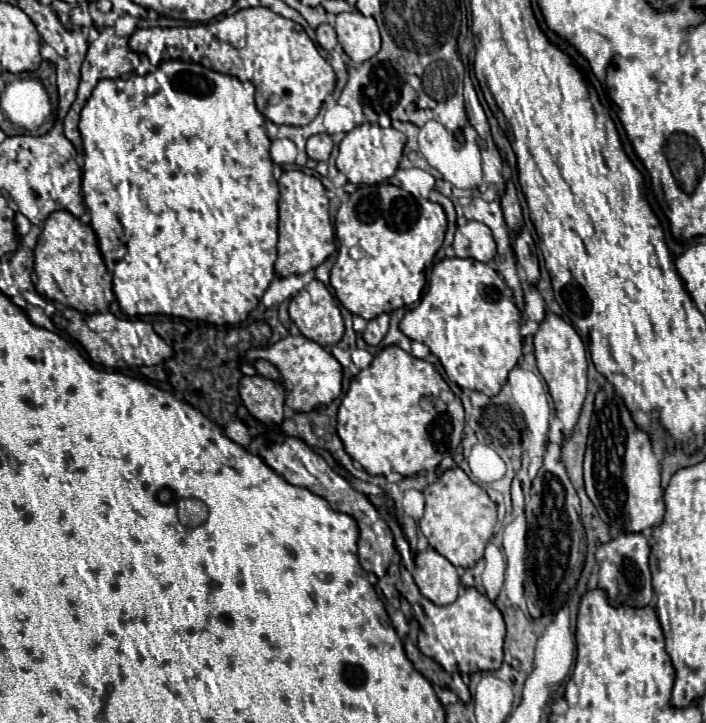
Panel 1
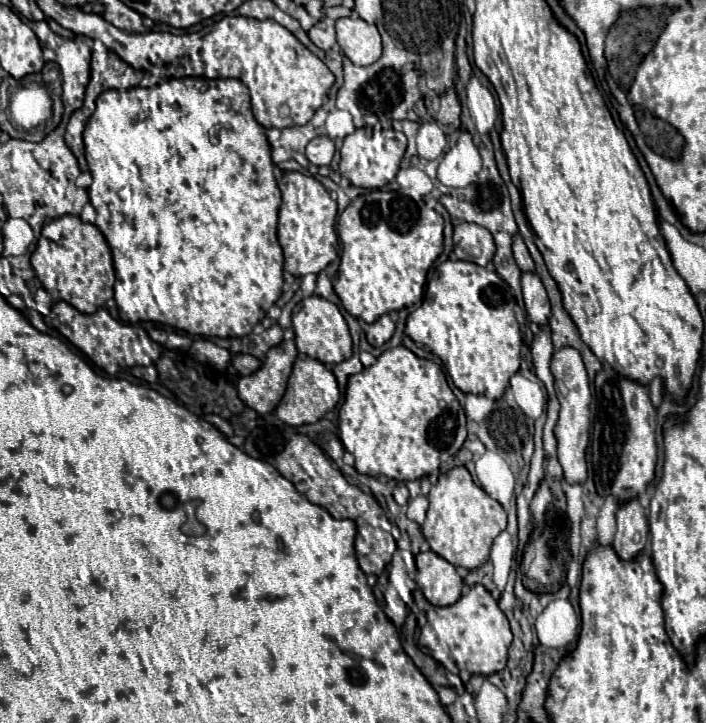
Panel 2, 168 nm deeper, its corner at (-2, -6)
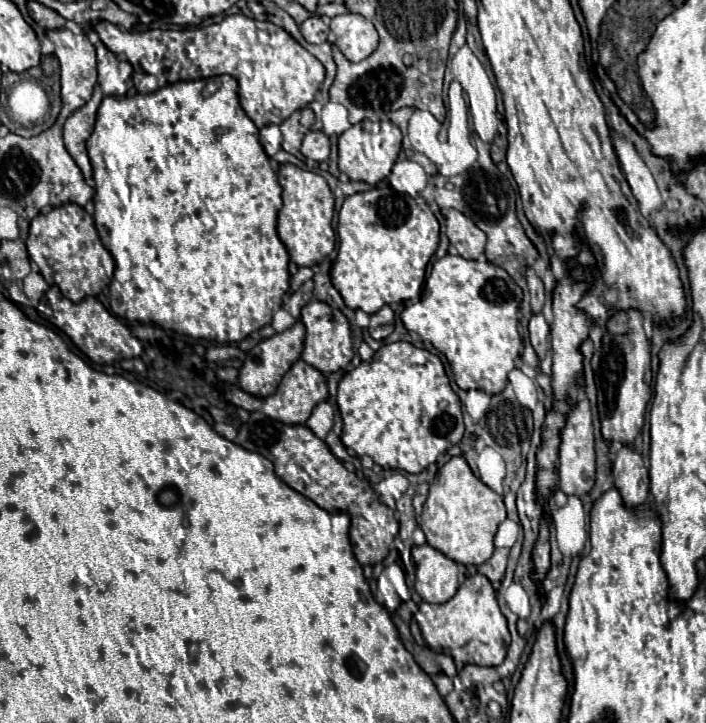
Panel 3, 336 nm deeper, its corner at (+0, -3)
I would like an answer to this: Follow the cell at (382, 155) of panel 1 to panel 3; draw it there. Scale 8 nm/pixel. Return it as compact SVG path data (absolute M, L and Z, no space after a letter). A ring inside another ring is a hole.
M361 121L357 125L351 125L345 133L338 137L338 168L341 173L349 175L353 181L365 181L369 185L379 183L391 173L391 167L399 155L401 149L401 129L391 121Z

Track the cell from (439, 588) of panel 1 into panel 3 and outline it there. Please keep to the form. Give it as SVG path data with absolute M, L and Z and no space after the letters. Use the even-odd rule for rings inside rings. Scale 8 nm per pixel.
M429 545L413 547L411 555L416 565L414 590L417 595L427 603L449 601L459 587L457 563Z

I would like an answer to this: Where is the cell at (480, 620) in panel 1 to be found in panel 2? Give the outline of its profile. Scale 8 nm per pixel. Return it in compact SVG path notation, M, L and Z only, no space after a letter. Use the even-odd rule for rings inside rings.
M473 586L455 604L445 607L425 606L428 625L418 639L419 648L431 655L445 670L457 674L457 670L467 670L469 674L495 674L507 664L507 648L513 640L509 622L499 610L493 596L483 586Z

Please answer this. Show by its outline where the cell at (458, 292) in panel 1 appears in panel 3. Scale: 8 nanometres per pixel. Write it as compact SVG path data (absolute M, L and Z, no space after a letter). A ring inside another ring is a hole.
M445 255L443 259L437 259L433 263L433 269L425 281L424 288L421 299L401 313L407 331L419 333L447 357L453 369L455 383L461 389L481 389L491 395L501 393L507 385L509 371L515 369L515 359L521 347L521 337L517 331L517 309L523 299L523 291L519 289L519 285L511 279L511 275L505 269L489 261L481 263L467 261L459 255Z

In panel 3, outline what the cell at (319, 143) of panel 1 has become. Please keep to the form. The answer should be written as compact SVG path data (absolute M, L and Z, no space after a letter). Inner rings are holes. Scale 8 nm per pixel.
M307 131L303 145L301 145L301 153L307 159L313 161L327 161L329 159L329 137L323 131Z

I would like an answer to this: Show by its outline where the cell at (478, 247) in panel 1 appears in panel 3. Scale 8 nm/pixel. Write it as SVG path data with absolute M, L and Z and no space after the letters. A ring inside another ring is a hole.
M449 209L447 213L447 237L463 259L477 259L485 249L485 233L463 213Z

